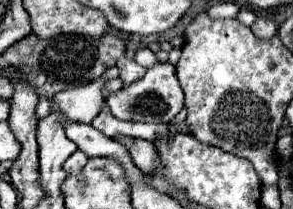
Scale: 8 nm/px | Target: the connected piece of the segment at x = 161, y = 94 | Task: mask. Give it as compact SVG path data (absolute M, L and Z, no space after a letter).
M156 63L146 71L146 75L140 81L112 93L106 99L106 103L116 119L144 121L144 123L170 123L170 119L174 119L184 107L184 93L182 93L180 81L176 79L174 65Z

